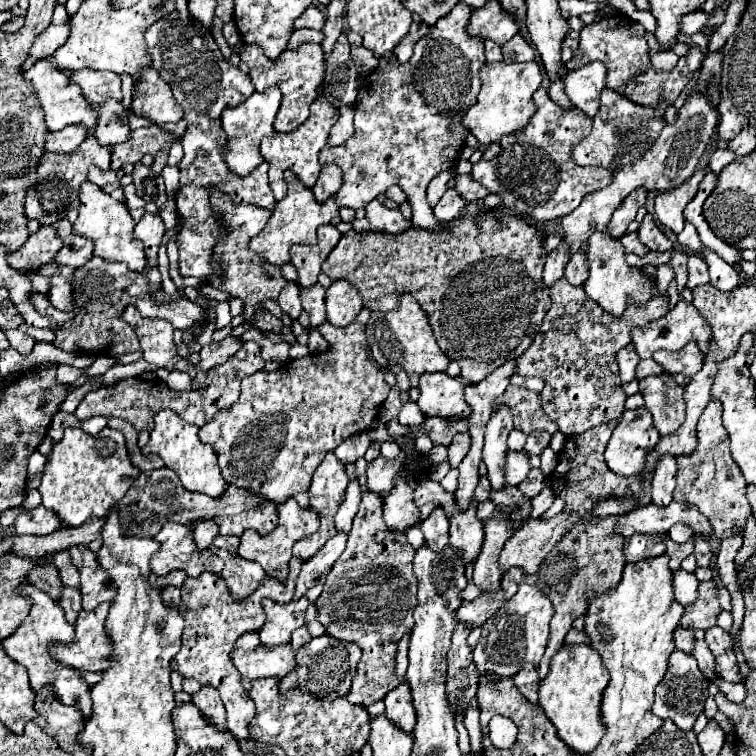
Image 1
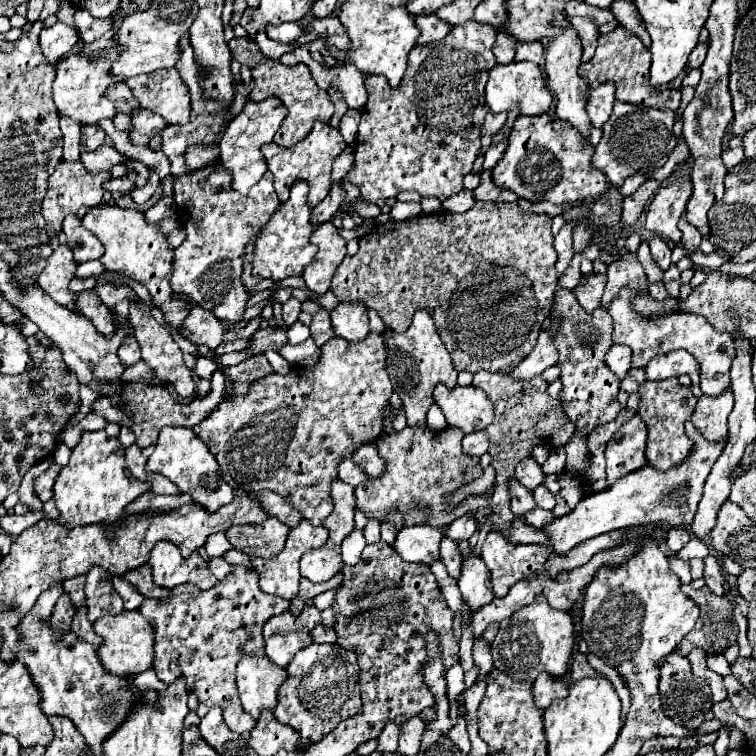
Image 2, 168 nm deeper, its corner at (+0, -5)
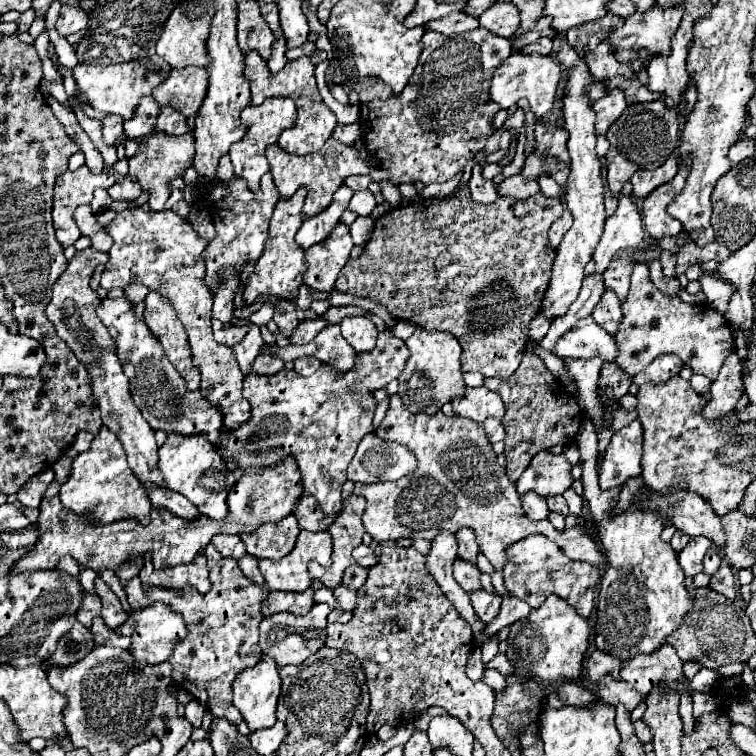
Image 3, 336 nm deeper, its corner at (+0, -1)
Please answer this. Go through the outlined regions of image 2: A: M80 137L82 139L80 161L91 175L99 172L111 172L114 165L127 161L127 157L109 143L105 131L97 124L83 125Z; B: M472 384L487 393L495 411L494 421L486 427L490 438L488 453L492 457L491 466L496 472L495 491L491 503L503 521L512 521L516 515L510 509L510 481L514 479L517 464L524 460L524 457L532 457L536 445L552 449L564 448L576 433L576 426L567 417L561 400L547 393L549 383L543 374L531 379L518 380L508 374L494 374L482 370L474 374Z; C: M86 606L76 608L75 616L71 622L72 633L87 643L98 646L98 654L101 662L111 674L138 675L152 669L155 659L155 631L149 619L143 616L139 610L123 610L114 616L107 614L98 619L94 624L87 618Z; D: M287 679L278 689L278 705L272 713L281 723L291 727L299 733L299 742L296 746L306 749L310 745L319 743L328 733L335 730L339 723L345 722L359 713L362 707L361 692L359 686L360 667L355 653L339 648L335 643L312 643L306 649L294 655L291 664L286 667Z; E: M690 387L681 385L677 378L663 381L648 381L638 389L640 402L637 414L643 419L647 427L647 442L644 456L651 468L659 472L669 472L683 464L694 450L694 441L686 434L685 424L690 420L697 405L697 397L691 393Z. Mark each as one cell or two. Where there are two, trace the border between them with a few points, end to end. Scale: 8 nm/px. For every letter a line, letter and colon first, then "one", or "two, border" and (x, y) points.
A: two, border (108, 143), (101, 144), (93, 150), (82, 145)
B: one
C: two, border (94, 624), (93, 629), (103, 640), (99, 646)
D: one
E: one

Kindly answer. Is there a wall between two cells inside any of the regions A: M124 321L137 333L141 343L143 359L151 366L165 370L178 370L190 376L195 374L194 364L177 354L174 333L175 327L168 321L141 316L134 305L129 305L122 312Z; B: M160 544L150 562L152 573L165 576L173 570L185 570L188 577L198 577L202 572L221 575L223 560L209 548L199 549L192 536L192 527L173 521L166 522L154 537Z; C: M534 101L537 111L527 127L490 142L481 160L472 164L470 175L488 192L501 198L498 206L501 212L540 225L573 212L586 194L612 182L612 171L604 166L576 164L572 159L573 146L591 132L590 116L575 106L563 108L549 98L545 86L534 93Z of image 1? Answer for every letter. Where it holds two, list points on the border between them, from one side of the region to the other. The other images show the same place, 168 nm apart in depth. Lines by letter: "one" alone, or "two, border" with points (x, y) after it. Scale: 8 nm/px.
A: one
B: one
C: one

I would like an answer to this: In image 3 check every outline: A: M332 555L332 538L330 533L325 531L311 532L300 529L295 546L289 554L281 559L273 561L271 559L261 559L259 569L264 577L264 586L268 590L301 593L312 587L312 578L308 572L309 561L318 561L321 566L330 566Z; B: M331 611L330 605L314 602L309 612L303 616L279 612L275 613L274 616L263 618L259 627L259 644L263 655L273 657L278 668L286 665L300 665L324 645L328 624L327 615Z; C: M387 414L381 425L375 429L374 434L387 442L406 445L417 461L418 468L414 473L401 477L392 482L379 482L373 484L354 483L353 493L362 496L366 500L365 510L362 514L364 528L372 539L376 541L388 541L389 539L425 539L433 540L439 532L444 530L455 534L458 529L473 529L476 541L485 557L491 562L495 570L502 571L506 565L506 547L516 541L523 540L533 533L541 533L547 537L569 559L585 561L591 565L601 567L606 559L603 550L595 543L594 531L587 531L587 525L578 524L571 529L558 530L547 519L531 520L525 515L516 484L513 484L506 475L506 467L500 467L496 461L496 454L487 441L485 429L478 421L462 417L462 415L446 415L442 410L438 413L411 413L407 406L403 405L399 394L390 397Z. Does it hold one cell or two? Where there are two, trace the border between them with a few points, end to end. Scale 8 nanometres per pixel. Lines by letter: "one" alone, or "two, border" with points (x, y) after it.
A: one
B: one
C: one

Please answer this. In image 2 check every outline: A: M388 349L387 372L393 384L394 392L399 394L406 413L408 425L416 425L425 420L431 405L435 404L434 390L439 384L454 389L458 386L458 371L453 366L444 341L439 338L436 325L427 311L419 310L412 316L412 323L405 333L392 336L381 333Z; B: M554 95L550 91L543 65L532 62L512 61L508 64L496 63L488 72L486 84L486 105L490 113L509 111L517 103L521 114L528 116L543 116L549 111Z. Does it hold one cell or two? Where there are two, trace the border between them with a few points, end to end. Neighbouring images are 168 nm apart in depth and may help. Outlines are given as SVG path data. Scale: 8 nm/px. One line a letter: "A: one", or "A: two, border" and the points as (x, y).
A: one
B: one

